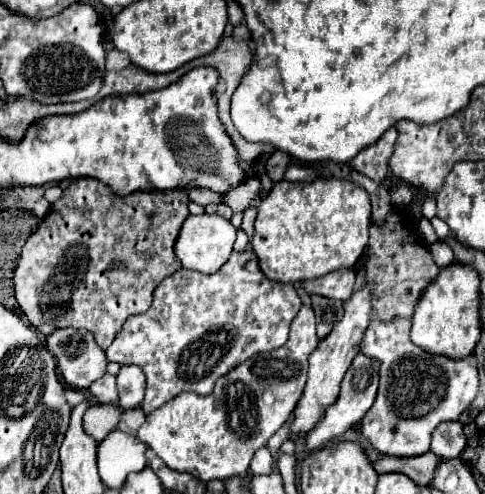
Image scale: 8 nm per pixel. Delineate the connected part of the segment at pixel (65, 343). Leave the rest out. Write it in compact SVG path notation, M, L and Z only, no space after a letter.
M58 329L46 339L46 347L56 357L64 383L72 389L88 389L106 373L106 355L86 329Z

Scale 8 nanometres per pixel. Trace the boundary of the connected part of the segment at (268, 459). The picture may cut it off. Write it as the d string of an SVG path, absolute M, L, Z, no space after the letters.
M262 447L262 449L256 451L254 461L252 461L252 465L250 465L250 471L252 471L252 473L258 473L258 475L268 475L268 473L274 471L274 469L272 469L272 455L270 455L268 447Z

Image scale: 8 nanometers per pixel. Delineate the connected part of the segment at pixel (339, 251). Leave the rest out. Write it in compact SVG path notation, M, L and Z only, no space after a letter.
M320 177L312 183L290 183L278 181L274 189L262 199L254 225L252 249L258 257L260 271L280 283L302 283L308 279L324 277L338 269L352 269L368 245L368 223L370 223L370 195L338 177Z

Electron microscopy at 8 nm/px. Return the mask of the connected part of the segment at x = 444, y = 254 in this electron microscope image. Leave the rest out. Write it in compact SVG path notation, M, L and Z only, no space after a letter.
M438 241L438 243L434 243L434 245L428 245L428 247L430 247L430 251L432 251L432 257L434 257L434 261L440 265L440 269L448 267L448 265L454 261L452 249L450 249L446 243Z

